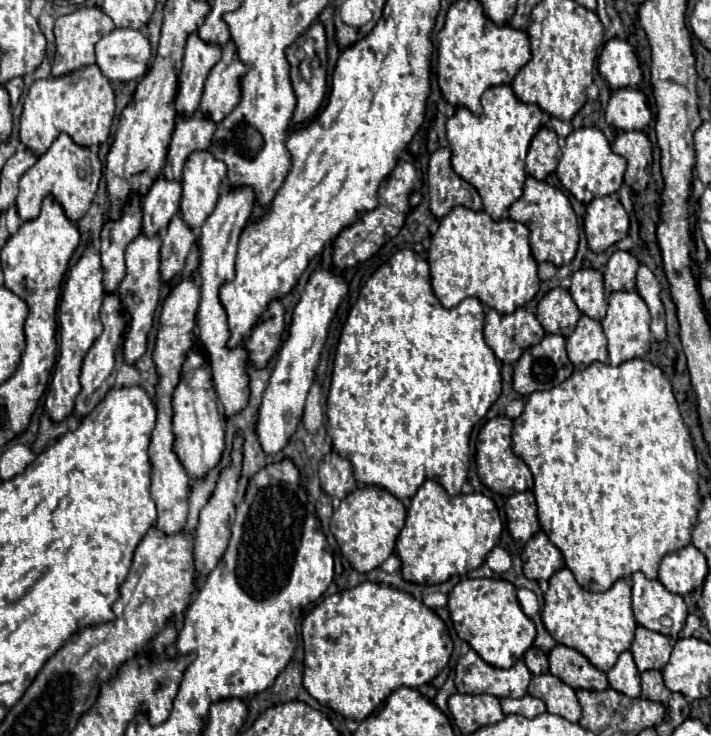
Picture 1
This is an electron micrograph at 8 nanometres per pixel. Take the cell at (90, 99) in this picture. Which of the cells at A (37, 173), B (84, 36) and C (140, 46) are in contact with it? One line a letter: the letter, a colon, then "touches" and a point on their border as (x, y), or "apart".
A: touches (72, 139)
B: touches (73, 71)
C: touches (102, 72)

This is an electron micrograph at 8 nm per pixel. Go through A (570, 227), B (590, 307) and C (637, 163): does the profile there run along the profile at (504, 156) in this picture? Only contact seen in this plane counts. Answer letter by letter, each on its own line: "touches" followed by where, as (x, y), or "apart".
A: touches (519, 197)
B: apart
C: apart

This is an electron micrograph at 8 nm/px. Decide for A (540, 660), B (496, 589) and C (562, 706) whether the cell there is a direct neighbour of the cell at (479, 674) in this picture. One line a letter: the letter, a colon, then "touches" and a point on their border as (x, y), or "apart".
A: touches (527, 667)
B: touches (494, 665)
C: touches (529, 683)

